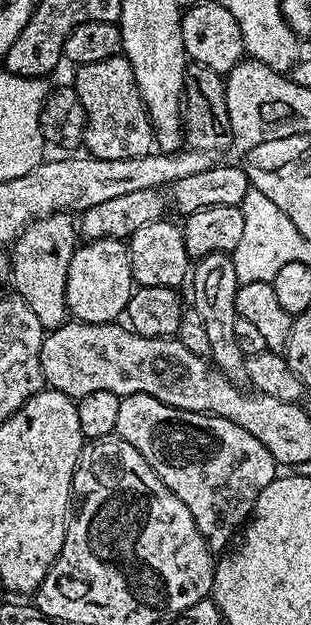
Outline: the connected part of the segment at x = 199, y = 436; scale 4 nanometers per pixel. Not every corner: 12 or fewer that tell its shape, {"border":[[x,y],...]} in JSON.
{"border":[[122,397],[114,431],[188,506],[235,539],[272,454],[236,422]]}

